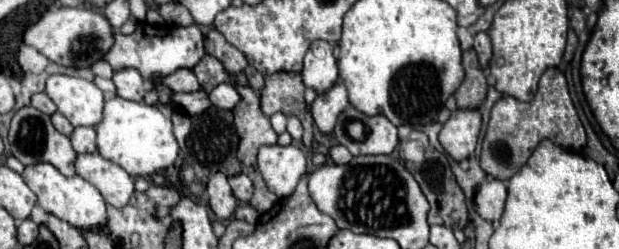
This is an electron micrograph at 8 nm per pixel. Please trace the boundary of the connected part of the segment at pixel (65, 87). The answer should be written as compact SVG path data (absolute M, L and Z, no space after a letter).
M76 67L76 69L78 71L75 76L50 75L46 81L46 95L56 103L58 111L74 127L80 125L96 127L102 119L104 95L94 85L95 75L90 68Z

